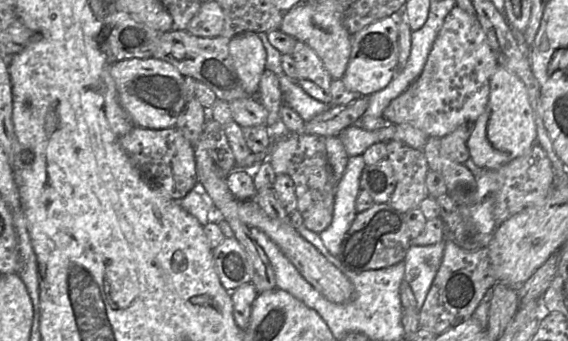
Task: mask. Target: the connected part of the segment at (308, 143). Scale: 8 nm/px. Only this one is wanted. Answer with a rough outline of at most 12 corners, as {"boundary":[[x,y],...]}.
{"boundary":[[274,136],[267,158],[295,185],[304,225],[332,222],[336,179],[325,137]]}

